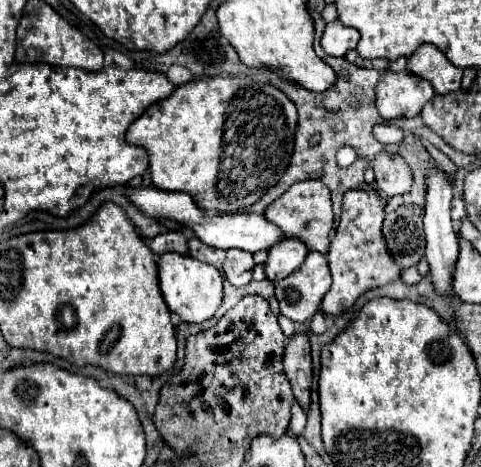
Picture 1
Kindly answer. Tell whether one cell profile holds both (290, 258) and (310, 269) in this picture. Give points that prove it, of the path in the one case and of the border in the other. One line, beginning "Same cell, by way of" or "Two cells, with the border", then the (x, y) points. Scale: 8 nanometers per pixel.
Two cells, with the border (274, 285), (297, 270), (310, 252)

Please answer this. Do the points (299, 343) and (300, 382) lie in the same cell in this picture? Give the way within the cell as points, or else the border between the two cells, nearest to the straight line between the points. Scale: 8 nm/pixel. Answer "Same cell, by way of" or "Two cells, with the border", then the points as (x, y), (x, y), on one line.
Same cell, by way of (306, 374)

